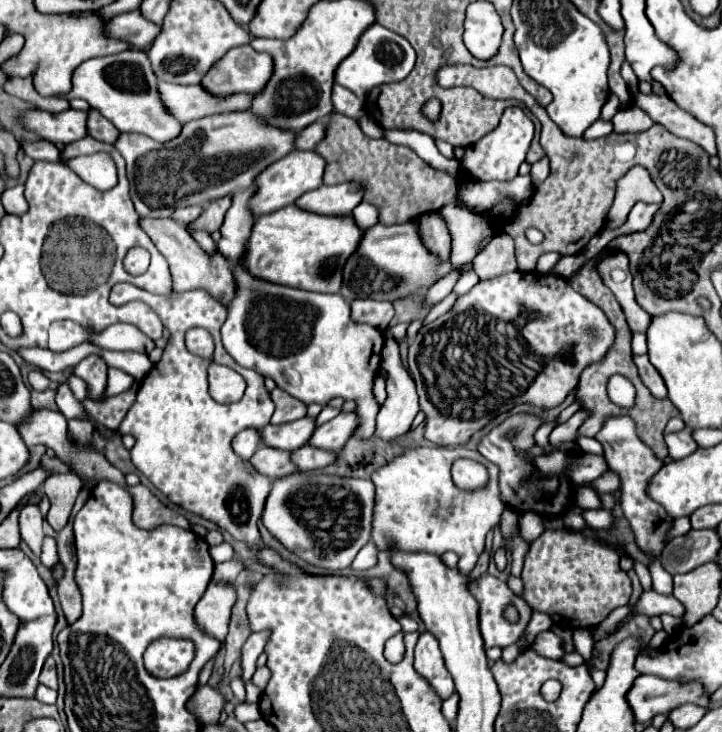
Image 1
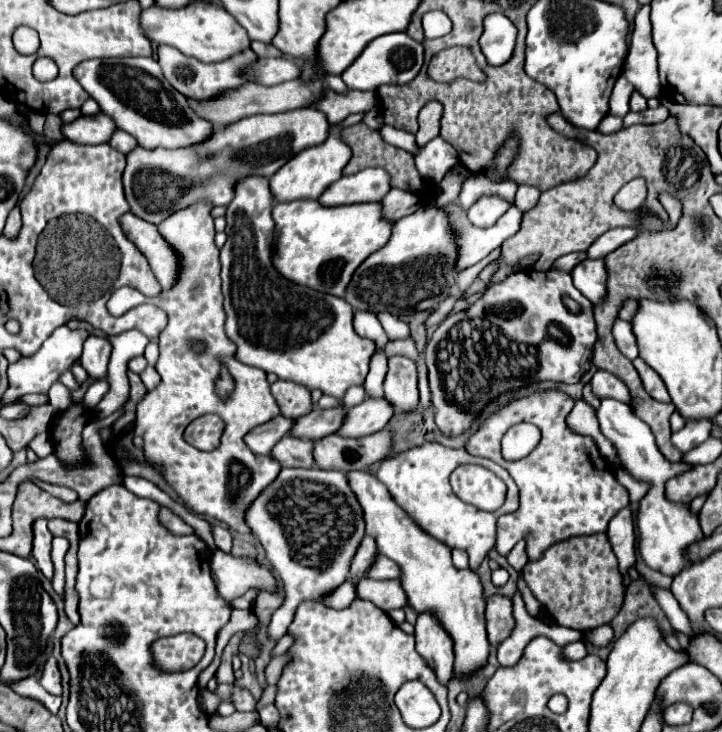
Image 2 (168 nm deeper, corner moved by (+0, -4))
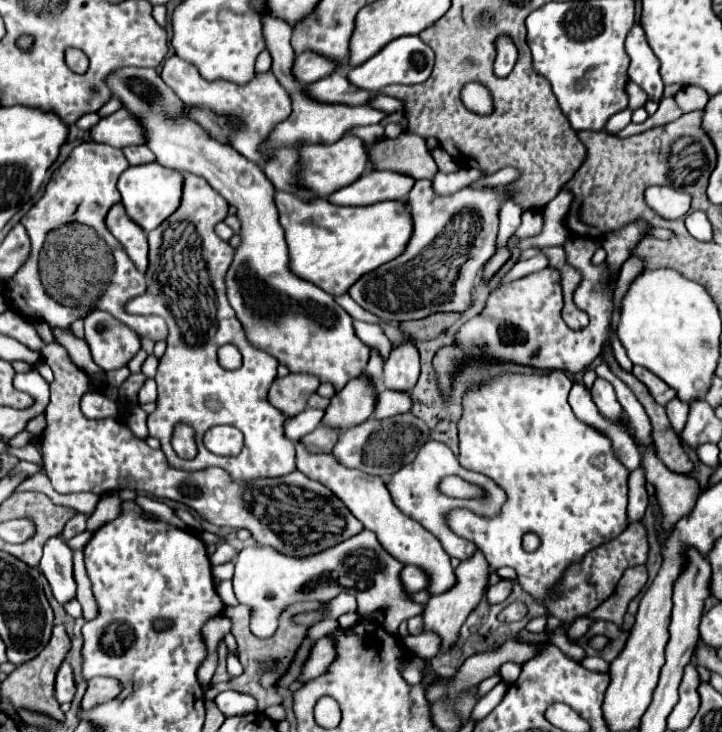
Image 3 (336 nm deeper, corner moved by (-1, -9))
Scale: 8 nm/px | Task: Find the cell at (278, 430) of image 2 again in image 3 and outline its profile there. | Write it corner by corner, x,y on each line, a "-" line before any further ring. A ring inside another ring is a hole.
305,409
303,413
289,417
285,421
285,437
297,443
303,435
311,433
321,423
321,417
323,417
323,411
317,411
317,409

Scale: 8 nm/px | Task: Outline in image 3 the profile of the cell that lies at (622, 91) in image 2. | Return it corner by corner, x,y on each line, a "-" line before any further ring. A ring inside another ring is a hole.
629,81
627,83
627,95
629,95
629,109
633,111
633,109
639,109
639,107
643,107
645,103
647,103
647,93
643,93
641,89
639,89
639,85
635,85
633,81

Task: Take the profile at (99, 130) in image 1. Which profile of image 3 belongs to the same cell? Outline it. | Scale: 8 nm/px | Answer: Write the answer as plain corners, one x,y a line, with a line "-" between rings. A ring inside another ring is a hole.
137,145
137,147
125,147
123,149
123,155
127,157
127,161
131,165
141,165
141,163
149,163
149,161
155,161
153,153
145,147
145,145

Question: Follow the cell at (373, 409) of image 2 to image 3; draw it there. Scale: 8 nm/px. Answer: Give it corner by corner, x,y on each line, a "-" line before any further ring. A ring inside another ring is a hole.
381,391
377,395
377,403
375,403
375,411
373,417
375,419
387,419
393,415
401,415
407,413
411,405
411,397
409,393
393,393
393,391

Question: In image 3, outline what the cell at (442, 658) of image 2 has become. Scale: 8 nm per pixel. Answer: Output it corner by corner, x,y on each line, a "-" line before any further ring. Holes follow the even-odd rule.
477,551
473,559
463,561
455,569
455,575
457,575
457,585
453,589
449,589
449,593
441,593
437,597
431,597
429,603
425,605
425,611
423,611
423,629
433,631
433,633
437,633
441,637
441,653
447,653
457,643
461,625
465,623
467,615
477,607
477,603
481,601
483,589
487,587
489,565
487,565
483,553

